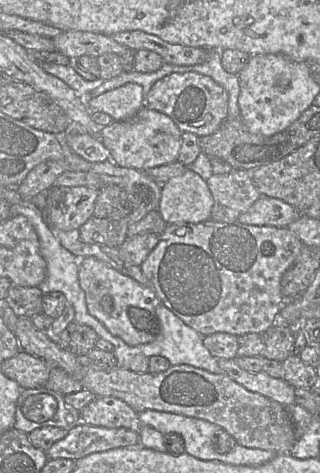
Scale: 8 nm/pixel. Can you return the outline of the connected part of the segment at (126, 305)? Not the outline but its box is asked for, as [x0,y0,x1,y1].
[78,257,162,346]

